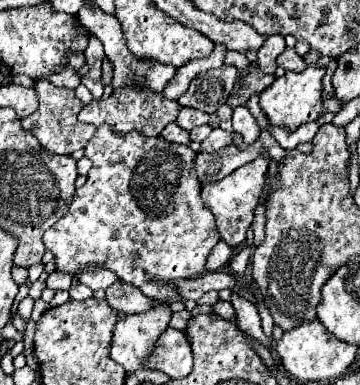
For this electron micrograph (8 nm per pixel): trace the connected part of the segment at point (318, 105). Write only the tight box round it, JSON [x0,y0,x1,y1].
[259,64,325,132]

